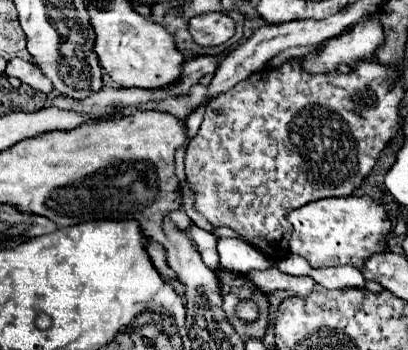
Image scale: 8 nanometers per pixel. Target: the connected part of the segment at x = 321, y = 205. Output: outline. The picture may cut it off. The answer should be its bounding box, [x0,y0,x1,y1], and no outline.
[287,196,391,268]

